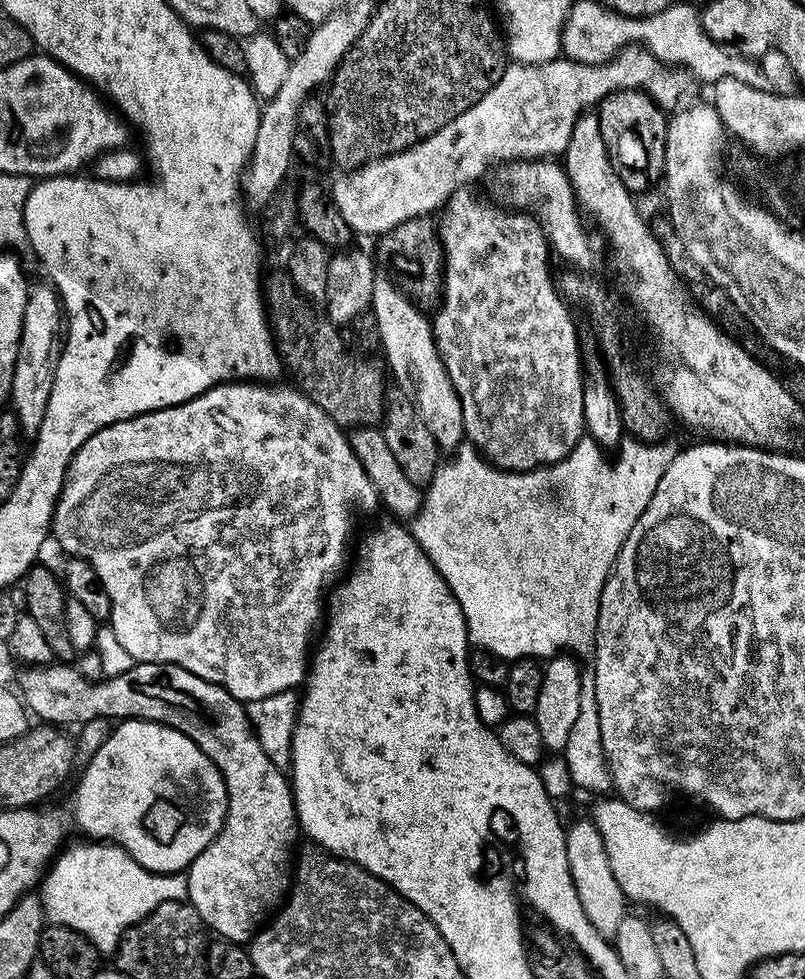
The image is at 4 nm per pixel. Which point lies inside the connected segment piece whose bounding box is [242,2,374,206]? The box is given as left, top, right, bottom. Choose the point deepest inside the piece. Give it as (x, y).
(273, 151)

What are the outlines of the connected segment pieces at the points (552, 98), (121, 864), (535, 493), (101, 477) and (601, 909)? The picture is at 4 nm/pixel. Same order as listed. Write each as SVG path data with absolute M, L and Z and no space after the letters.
M639 46L624 48L605 64L575 64L567 58L557 58L545 64L512 62L504 69L502 78L498 78L493 88L474 107L466 110L466 114L458 114L454 122L442 126L442 130L413 148L351 169L345 175L348 176L345 180L338 181L330 188L330 200L338 206L342 218L346 218L353 233L365 232L368 236L379 238L410 218L426 216L443 209L444 204L459 188L472 182L468 180L478 179L492 163L495 165L497 162L559 157L570 142L576 117L583 116L593 106L599 105L600 101L612 92L623 88L636 88L648 95L665 113L672 114L687 108L697 99L696 87L698 81L687 68L666 64L647 48Z
M83 842L77 848L65 847L53 859L42 883L38 888L40 903L44 905L44 914L48 924L61 924L78 930L102 954L115 953L120 939L128 928L133 928L142 918L146 918L162 902L187 900L188 878L184 874L165 874L146 870L128 852L115 842Z
M585 434L574 446L571 454L565 460L559 460L557 464L550 464L547 468L535 468L533 472L503 472L501 468L488 463L471 444L464 442L455 450L452 456L454 458L449 464L448 461L441 463L436 469L434 478L427 484L423 493L419 512L410 521L410 531L418 546L422 546L422 550L438 570L438 574L442 574L446 586L450 586L458 606L462 606L469 641L479 651L494 654L505 662L541 658L540 656L551 658L565 650L572 654L593 651L596 643L596 619L604 583L608 581L624 540L630 534L628 524L612 524L612 520L632 520L632 512L620 512L620 500L604 496L604 464L600 464L600 458L604 454L601 446Z
M229 382L229 383L227 383L227 384L219 384L219 386L218 386L218 387L216 387L216 388L212 388L212 389L210 389L210 391L209 391L209 392L203 392L203 394L202 394L202 395L200 395L200 396L196 396L196 397L195 397L195 398L193 398L193 399L192 399L192 400L188 400L188 401L187 401L187 402L185 402L185 404L175 404L175 406L173 406L173 407L172 407L172 408L159 408L159 410L158 410L158 411L157 411L157 412L147 412L147 413L146 413L146 414L142 414L142 415L141 415L141 416L135 416L135 417L134 417L134 418L130 418L130 419L129 419L129 420L123 420L123 421L122 421L122 422L114 422L114 423L113 423L113 424L111 424L111 425L110 425L110 426L106 426L106 427L105 427L105 428L103 428L103 429L102 429L102 430L98 430L98 431L97 431L97 432L95 432L95 433L94 433L94 434L93 434L93 436L91 436L91 437L90 437L90 438L86 438L86 442L82 442L82 446L81 446L81 447L80 447L80 448L79 448L79 449L78 449L78 451L76 451L76 453L75 453L75 454L74 454L74 456L73 456L73 458L72 458L72 460L71 460L71 461L69 461L69 463L68 463L68 473L66 473L66 474L65 474L65 476L64 476L64 489L62 489L62 490L61 490L61 492L60 492L60 497L59 497L59 498L58 498L58 502L57 502L57 503L56 503L56 513L55 513L55 514L54 514L54 515L52 515L52 526L51 526L51 531L52 531L52 532L53 532L53 533L54 533L54 540L55 540L55 536L56 536L56 540L57 540L57 542L58 542L58 543L60 543L60 544L61 544L61 546L62 546L62 547L64 547L64 548L65 548L65 550L66 550L66 551L68 551L68 552L66 552L66 553L67 553L67 555L68 555L68 556L69 556L69 557L76 557L76 558L78 558L78 559L84 559L84 560L85 560L85 561L86 561L86 562L88 562L88 563L89 563L89 564L90 564L90 566L91 566L91 567L92 567L92 568L93 568L93 572L94 572L94 574L96 574L96 575L97 575L97 578L98 578L98 580L99 580L99 582L100 582L100 586L101 586L101 587L103 587L103 588L104 588L104 590L105 590L105 592L106 592L106 594L108 594L108 595L109 595L109 598L110 598L110 606L111 606L111 607L112 607L112 612L111 612L111 617L110 617L110 627L112 627L112 629L113 629L113 630L114 630L114 634L118 634L118 642L122 642L122 647L124 647L124 649L126 649L126 654L130 654L130 655L131 655L131 656L132 656L132 659L133 659L133 661L136 661L136 662L139 662L139 663L141 663L141 664L173 664L173 665L174 665L174 666L182 666L182 670L190 670L190 674L198 674L198 678L206 678L206 682L214 682L214 683L215 683L215 684L217 684L217 685L218 685L218 686L222 686L222 687L223 687L223 688L225 688L225 690L226 690L226 691L227 691L227 692L229 692L229 693L230 693L230 695L231 695L231 696L232 696L232 697L234 697L234 699L235 699L235 700L238 700L238 701L241 701L241 702L247 702L247 701L250 701L250 700L257 700L257 699L258 699L258 698L266 698L266 697L267 697L267 696L269 696L269 695L270 695L270 694L278 694L278 693L279 693L279 692L290 692L290 691L293 691L293 690L296 690L296 689L299 689L299 688L300 688L300 687L301 687L301 685L303 685L303 684L304 684L304 683L305 683L305 680L306 680L306 673L307 673L307 670L308 670L308 665L309 665L309 663L310 663L310 649L311 649L311 648L312 648L312 647L313 647L313 644L314 644L314 637L315 637L315 636L316 636L316 635L317 635L317 632L318 632L318 625L319 625L319 624L320 624L320 623L321 623L321 620L322 620L322 605L323 605L323 604L324 604L324 603L325 603L325 600L326 600L326 588L325 588L325 592L324 592L324 583L326 583L326 582L327 582L327 580L328 580L328 575L330 575L330 574L331 574L331 572L340 572L340 571L341 571L341 572L340 572L340 573L343 573L343 572L344 572L344 571L345 571L345 568L344 568L344 563L346 563L346 562L347 562L347 560L348 560L348 539L350 539L350 538L351 538L351 536L352 536L352 511L354 511L354 510L355 510L355 508L356 508L356 507L358 507L358 506L359 506L359 504L361 504L361 506L362 506L362 507L364 507L364 508L372 508L372 507L374 507L374 506L375 506L375 507L377 507L377 505L379 505L379 504L380 504L380 495L379 495L379 494L377 494L377 492L376 492L376 491L375 491L375 490L374 490L374 486L373 486L373 485L372 485L372 483L371 483L371 482L370 482L370 478L369 478L369 477L368 477L368 475L367 475L367 474L366 474L366 470L362 470L362 462L358 462L358 458L357 458L357 457L356 457L356 455L355 455L355 454L354 454L354 450L353 450L353 449L352 449L352 447L351 447L351 446L350 446L350 442L349 442L349 441L348 441L348 436L347 436L347 435L346 435L346 432L345 432L345 429L343 429L343 428L341 428L341 427L340 427L340 425L338 425L338 424L335 424L335 422L334 422L334 421L332 421L332 419L331 419L331 418L330 418L330 417L328 417L328 416L327 416L327 415L326 415L326 413L325 413L325 412L324 412L324 411L322 411L322 410L321 410L321 408L320 408L320 407L318 407L318 406L317 406L317 404L315 404L315 403L314 403L314 402L313 402L313 401L312 401L312 400L309 400L309 399L308 399L308 397L307 397L307 396L305 396L305 395L304 395L304 393L303 393L303 392L301 392L301 391L299 391L299 390L297 390L297 389L296 389L296 388L295 388L295 387L292 387L292 388L293 388L293 389L292 389L292 388L272 388L272 387L276 387L276 386L269 386L269 385L268 385L268 384L267 384L267 383L264 383L264 382Z
M590 818L576 820L567 825L566 862L570 862L570 878L574 882L574 890L578 890L578 902L582 902L582 910L586 910L586 918L598 930L598 934L615 937L618 925L626 914L626 897L622 886L618 886L618 878L614 878L614 870L610 870L610 858L606 858L606 845L602 842L602 834L598 834L598 826Z

